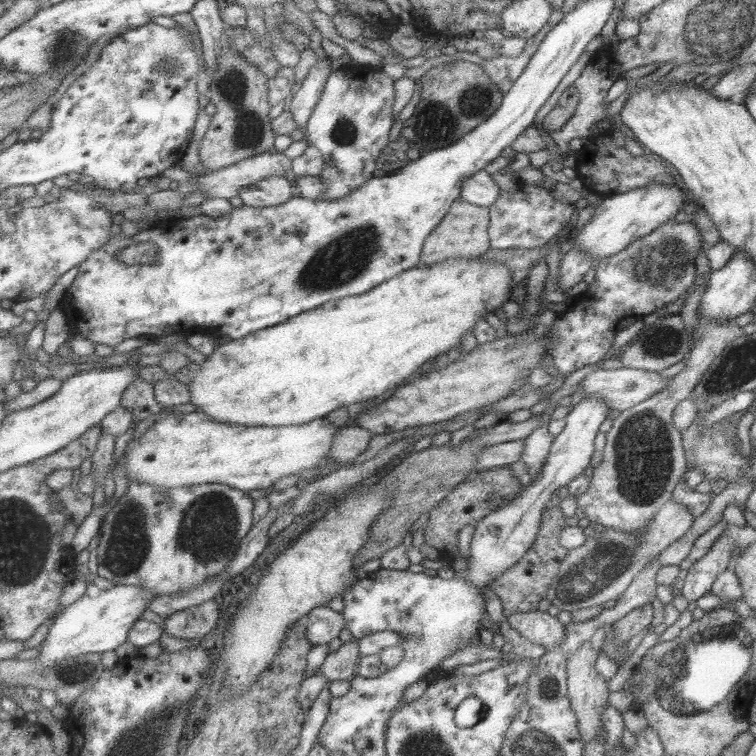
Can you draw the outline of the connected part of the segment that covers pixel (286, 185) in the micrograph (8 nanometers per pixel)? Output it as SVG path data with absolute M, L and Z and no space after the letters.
M271 176L259 182L243 187L239 194L245 206L265 208L280 206L293 198L296 188L285 176Z

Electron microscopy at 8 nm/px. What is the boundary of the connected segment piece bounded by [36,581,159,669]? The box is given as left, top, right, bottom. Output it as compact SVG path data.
M84 582L87 584L86 594L58 616L40 646L41 651L36 660L45 668L54 669L77 656L117 650L119 644L128 641L133 626L141 618L141 613L149 609L152 601L159 596L144 587L121 584L110 590L101 590L93 582Z

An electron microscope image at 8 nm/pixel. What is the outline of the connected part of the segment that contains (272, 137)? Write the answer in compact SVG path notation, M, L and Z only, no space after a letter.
M225 40L225 48L219 55L219 65L212 74L207 97L218 110L213 116L209 131L200 147L203 165L216 171L243 160L261 155L275 147L277 134L271 121L269 100L269 78L257 65L245 59L235 46Z

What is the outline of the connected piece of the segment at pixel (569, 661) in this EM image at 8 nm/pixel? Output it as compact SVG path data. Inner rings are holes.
M584 642L577 651L573 651L566 658L566 692L570 708L577 719L577 729L581 733L583 742L595 737L595 731L601 729L601 710L608 702L608 684L595 671L595 658L599 655L598 650L591 648L590 642Z

